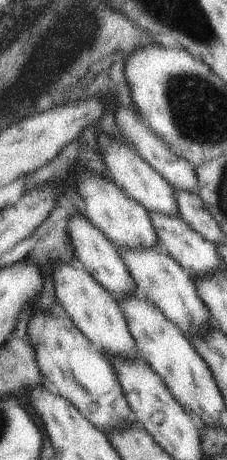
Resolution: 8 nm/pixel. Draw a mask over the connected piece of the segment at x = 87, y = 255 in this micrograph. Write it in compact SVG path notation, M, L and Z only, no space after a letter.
M81 215L73 217L69 223L69 233L78 265L83 267L84 271L89 273L102 288L119 298L129 296L139 289L132 279L127 265L122 261L121 251L97 227L94 227L89 219L85 219Z

